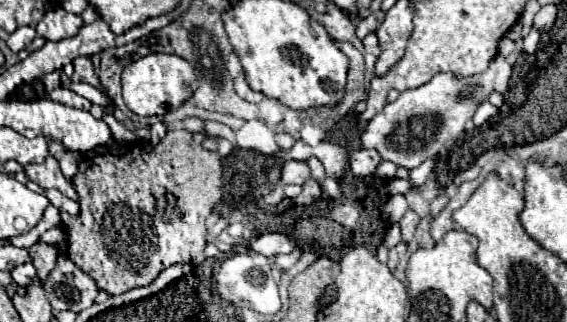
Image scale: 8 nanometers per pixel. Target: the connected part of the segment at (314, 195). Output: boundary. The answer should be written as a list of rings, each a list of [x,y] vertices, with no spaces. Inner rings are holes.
[[[309,178],[309,180],[303,184],[303,192],[301,192],[301,196],[297,196],[293,202],[295,202],[297,206],[309,206],[309,204],[313,204],[319,196],[321,196],[321,188],[319,188],[319,184],[317,184],[313,178]]]

